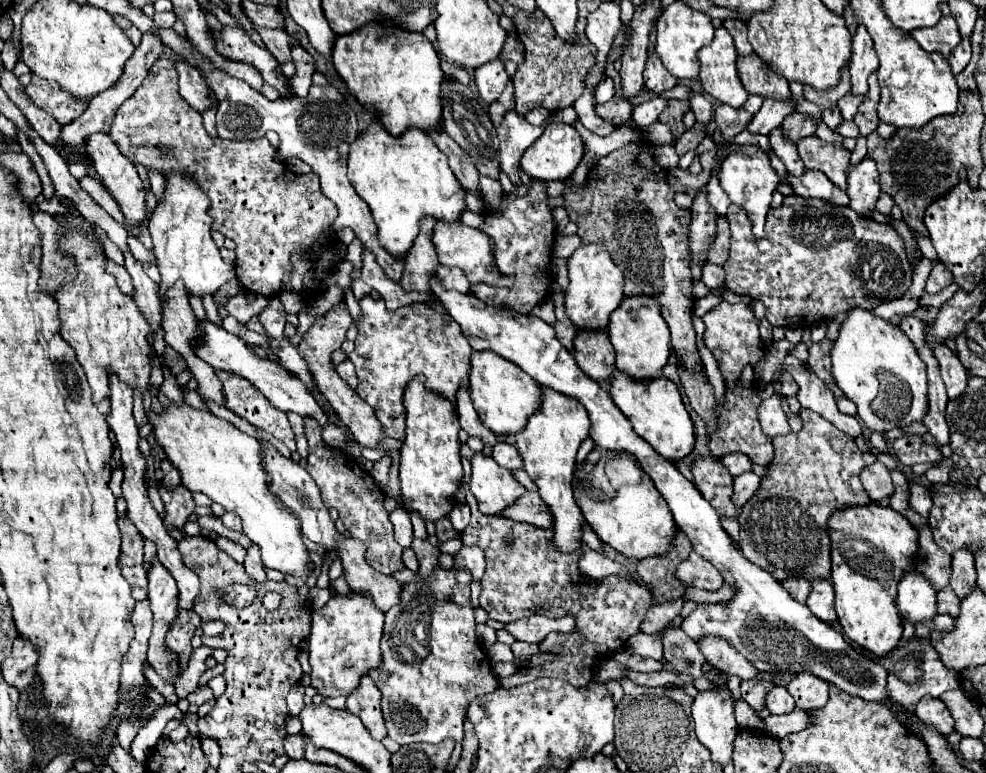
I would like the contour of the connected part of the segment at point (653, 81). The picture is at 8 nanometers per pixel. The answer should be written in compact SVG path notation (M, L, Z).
M649 50L649 56L647 56L647 66L645 66L645 72L643 72L643 78L645 78L645 86L653 92L663 92L663 90L669 90L677 84L677 78L671 76L659 54L655 50Z

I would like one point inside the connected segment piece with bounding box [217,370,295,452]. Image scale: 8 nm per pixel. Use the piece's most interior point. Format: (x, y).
(241, 398)

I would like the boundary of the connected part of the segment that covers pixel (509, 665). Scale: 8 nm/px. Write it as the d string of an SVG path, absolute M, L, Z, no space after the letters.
M497 662L497 664L493 664L493 674L499 678L505 678L505 676L511 676L513 672L517 671L517 667L513 662Z

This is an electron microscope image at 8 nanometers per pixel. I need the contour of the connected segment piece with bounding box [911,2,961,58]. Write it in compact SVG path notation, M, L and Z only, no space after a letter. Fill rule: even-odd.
M945 2L941 4L941 12L943 12L943 18L935 26L917 28L911 32L911 36L917 40L917 44L925 52L939 52L947 58L949 52L957 46L957 42L961 42L961 34L959 34L957 22L951 16L949 6Z

